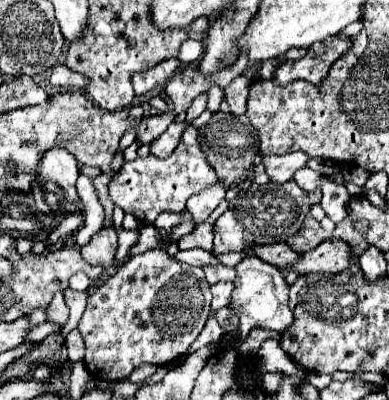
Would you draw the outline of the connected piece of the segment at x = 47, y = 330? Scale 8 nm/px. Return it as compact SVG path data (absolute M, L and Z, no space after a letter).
M43 322L43 324L39 324L39 326L35 326L35 328L31 328L29 332L27 332L27 336L25 336L25 342L39 342L39 340L43 340L47 334L51 334L51 332L57 332L61 326L57 326L57 324L49 324L49 322Z

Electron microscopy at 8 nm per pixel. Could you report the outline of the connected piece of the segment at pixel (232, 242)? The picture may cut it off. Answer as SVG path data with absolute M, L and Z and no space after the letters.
M289 180L285 184L265 184L257 186L251 184L251 188L237 198L229 202L229 208L219 220L215 222L215 252L241 252L249 250L251 244L277 244L285 242L289 236L299 232L303 226L305 216L309 214L313 204L321 202L321 190L317 192L305 192L297 186L295 180Z

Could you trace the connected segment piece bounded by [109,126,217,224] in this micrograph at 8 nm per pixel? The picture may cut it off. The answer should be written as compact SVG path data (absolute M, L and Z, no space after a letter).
M189 126L181 136L179 146L165 160L149 154L133 162L123 162L121 172L109 184L109 196L115 206L123 208L123 212L127 214L133 214L139 222L152 224L161 212L179 213L185 209L187 198L191 194L213 186L217 182L217 174L201 152L197 132L199 130L195 126Z

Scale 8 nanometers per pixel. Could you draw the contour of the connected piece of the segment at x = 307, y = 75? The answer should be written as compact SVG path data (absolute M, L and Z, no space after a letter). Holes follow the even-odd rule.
M327 38L327 42L319 42L317 46L309 46L307 54L301 60L283 62L275 72L275 80L283 86L293 80L309 80L319 86L327 76L331 64L341 58L341 54L351 46L349 38ZM315 76L315 78L313 78Z

